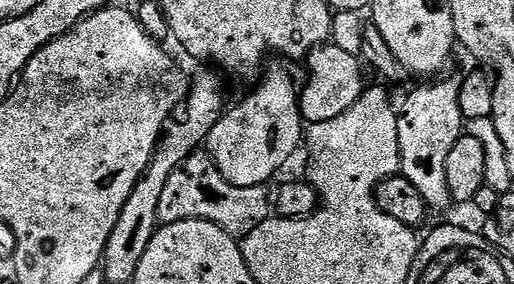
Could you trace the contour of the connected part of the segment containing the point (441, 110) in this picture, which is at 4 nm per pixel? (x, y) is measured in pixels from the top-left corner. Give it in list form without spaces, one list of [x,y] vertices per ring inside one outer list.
[[[434,80],[429,84],[418,84],[414,91],[406,98],[406,103],[400,106],[400,113],[398,116],[398,139],[400,140],[400,156],[402,157],[402,169],[400,171],[401,177],[407,178],[417,190],[420,192],[420,196],[424,196],[424,204],[426,205],[427,211],[434,212],[434,210],[446,210],[449,206],[452,206],[452,199],[448,192],[448,175],[447,175],[447,161],[448,152],[452,152],[452,148],[456,145],[456,140],[460,140],[464,133],[464,119],[460,112],[460,85],[457,81],[455,82],[438,82],[442,80]]]

